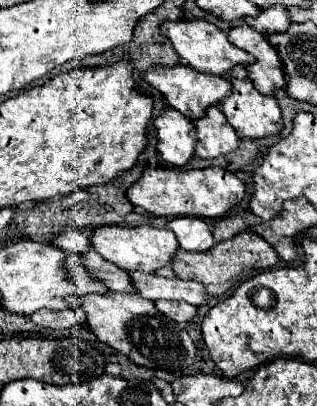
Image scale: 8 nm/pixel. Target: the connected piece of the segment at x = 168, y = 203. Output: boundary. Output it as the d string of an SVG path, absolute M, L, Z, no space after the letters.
M147 168L143 176L129 188L127 198L133 206L141 206L153 216L197 216L197 218L223 218L229 214L231 204L245 198L247 186L235 174L223 168L179 170L179 168Z

